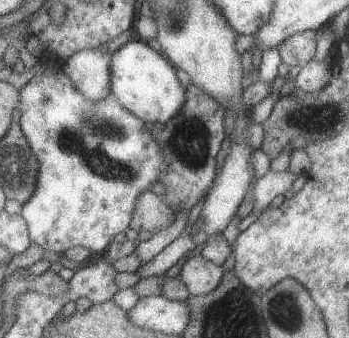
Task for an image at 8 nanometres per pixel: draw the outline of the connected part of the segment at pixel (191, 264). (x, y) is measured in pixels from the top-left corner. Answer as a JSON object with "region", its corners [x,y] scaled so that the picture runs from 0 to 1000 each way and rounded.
{"region":[[[559,743],[539,757],[510,817],[516,831],[530,837],[544,873],[567,876],[610,861],[633,837],[639,805],[636,787]]]}

